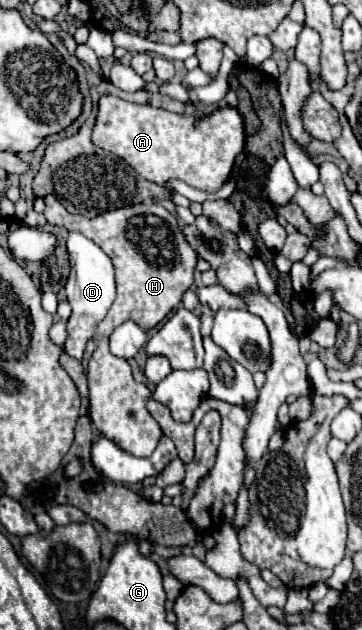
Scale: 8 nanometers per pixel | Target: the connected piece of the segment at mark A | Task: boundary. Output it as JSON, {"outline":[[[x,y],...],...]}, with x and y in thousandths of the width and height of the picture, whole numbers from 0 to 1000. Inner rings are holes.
{"outline":[[[309,151],[276,154],[271,183],[265,183],[265,195],[254,205],[254,227],[271,230],[276,237],[293,237],[337,249],[403,287],[420,287],[431,294],[459,294],[464,284],[486,281],[541,300],[591,306],[630,287],[641,265],[646,265],[646,252],[674,237],[680,211],[674,211],[669,179],[652,170],[608,170],[564,186],[541,186],[536,167],[525,160],[508,163],[508,170],[514,176],[492,183],[470,176],[370,176],[370,163],[343,163],[331,170],[331,195],[326,195],[326,154],[309,154]]]}

